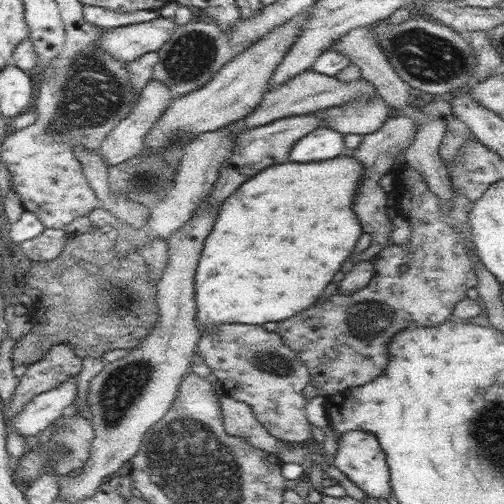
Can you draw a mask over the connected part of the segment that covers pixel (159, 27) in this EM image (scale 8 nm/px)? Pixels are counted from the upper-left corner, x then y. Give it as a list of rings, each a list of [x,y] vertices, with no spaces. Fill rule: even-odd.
[[[162,16],[148,22],[107,29],[100,35],[98,48],[129,63],[147,52],[157,52],[168,41],[174,29],[174,17]]]

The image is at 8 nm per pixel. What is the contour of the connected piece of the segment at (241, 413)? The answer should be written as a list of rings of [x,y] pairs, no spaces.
[[[226,394],[219,400],[225,430],[228,434],[247,439],[252,446],[280,456],[286,441],[272,436],[256,418],[248,404]]]

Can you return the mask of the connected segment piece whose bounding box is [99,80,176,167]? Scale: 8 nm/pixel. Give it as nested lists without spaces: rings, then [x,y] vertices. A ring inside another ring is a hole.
[[[152,80],[149,84],[146,84],[146,87],[137,98],[135,108],[128,114],[128,118],[124,118],[118,123],[118,126],[113,128],[101,141],[99,156],[106,162],[106,166],[111,167],[128,161],[145,151],[144,140],[146,134],[148,134],[148,131],[152,131],[152,126],[156,125],[174,98],[176,96],[172,95],[166,86],[159,84],[157,81]]]

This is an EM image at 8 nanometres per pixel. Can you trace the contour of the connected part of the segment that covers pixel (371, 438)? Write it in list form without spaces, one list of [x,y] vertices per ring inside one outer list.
[[[352,430],[344,432],[338,441],[339,447],[337,453],[330,462],[342,474],[348,476],[360,490],[363,490],[369,497],[384,498],[386,500],[393,494],[391,489],[391,480],[389,466],[386,462],[386,457],[378,438],[372,432],[364,430]]]

